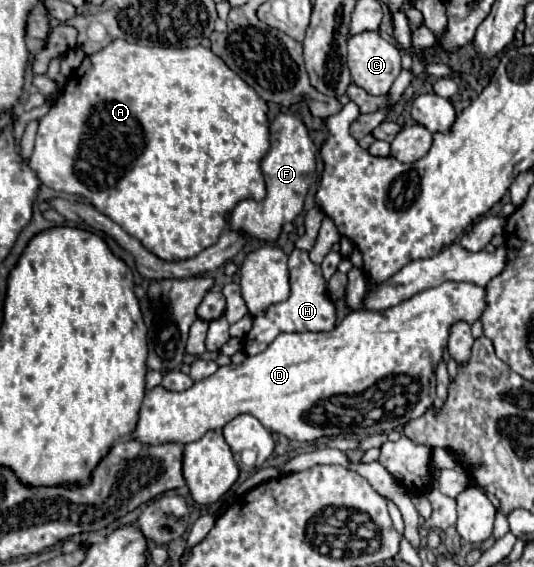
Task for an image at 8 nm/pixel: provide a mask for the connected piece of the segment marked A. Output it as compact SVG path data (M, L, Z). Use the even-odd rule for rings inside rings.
M112 40L104 50L86 56L76 72L70 74L62 94L56 104L40 118L36 132L34 152L30 156L30 168L36 172L38 180L56 192L76 194L92 202L102 214L120 224L132 238L138 238L152 254L162 260L188 260L198 256L204 248L218 242L218 236L226 228L228 216L240 200L264 200L266 186L260 172L260 160L268 152L268 106L236 72L230 72L222 58L218 58L210 48L158 48L158 46L138 46L126 40Z

